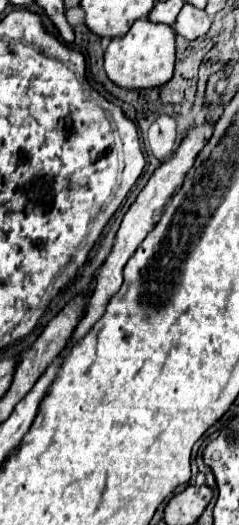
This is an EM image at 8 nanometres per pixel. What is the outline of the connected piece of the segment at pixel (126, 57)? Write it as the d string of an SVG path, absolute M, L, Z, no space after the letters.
M147 18L135 20L125 36L113 38L105 50L105 72L109 80L123 88L163 86L175 70L175 32L167 24L155 24Z

